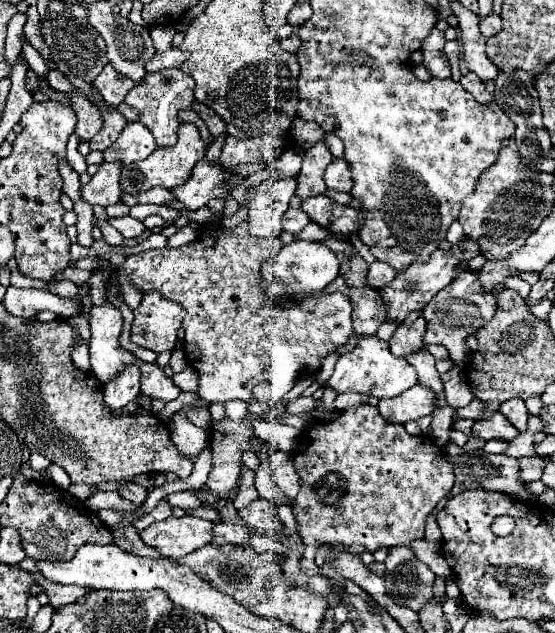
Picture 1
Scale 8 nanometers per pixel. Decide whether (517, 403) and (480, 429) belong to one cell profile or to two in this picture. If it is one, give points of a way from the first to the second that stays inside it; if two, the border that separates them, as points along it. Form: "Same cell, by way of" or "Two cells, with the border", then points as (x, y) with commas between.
Two cells, with the border (499, 411), (501, 411), (505, 415), (505, 418), (507, 418), (507, 420), (511, 422), (512, 427), (515, 427), (516, 431), (519, 431), (520, 433)

